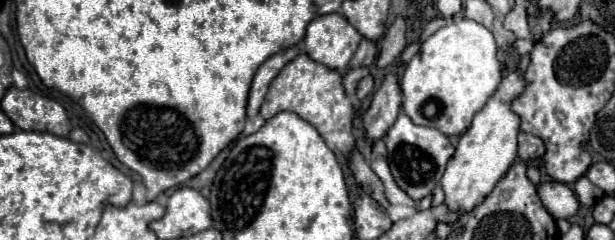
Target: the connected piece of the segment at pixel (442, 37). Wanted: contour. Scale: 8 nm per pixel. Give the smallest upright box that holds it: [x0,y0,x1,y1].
[400,19,500,135]

